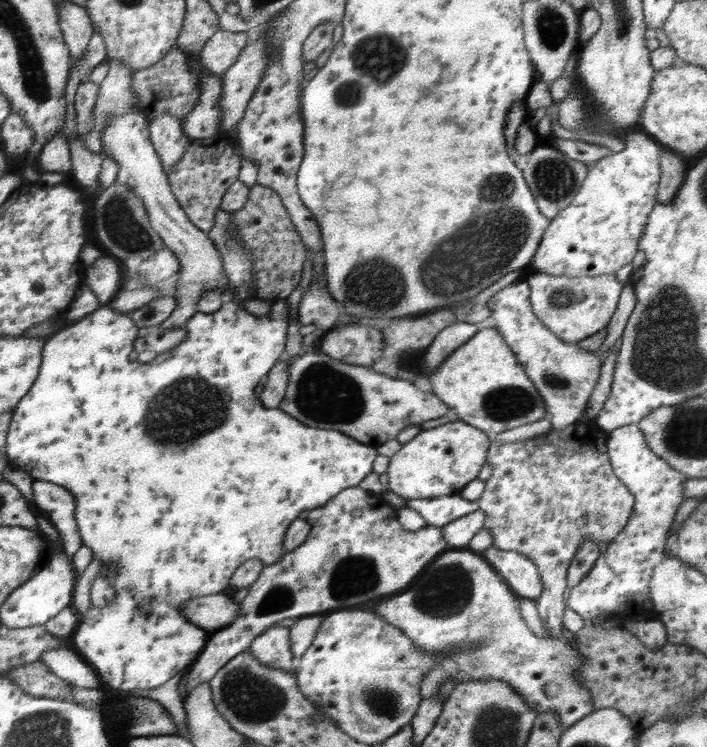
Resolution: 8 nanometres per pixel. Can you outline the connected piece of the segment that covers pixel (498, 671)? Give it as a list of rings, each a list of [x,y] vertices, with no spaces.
[[[467,547],[452,548],[439,555],[430,566],[427,566],[419,578],[404,592],[389,596],[376,602],[370,610],[382,617],[392,626],[399,628],[412,644],[425,653],[434,653],[438,658],[436,666],[421,680],[421,700],[436,697],[443,704],[448,698],[439,692],[439,686],[450,679],[455,686],[468,681],[487,681],[498,679],[507,682],[534,709],[540,713],[554,713],[562,730],[576,725],[581,718],[594,711],[593,696],[581,685],[575,674],[581,664],[581,654],[577,653],[563,638],[540,638],[533,633],[520,616],[518,595],[501,578],[482,554],[474,553]]]

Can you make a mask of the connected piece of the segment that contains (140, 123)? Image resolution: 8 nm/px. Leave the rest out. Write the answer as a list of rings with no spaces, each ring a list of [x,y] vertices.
[[[139,111],[134,114],[110,117],[103,128],[102,139],[103,158],[113,158],[118,165],[115,182],[128,186],[136,196],[142,199],[150,226],[160,235],[163,246],[176,255],[181,266],[178,290],[174,296],[177,300],[176,308],[164,322],[159,324],[159,327],[164,330],[183,327],[185,322],[198,312],[197,302],[201,294],[207,290],[219,290],[226,300],[235,300],[229,280],[223,273],[222,255],[214,247],[214,242],[209,235],[201,231],[188,218],[171,191],[167,175],[163,173],[163,164],[150,140],[149,122],[146,120],[146,115]]]

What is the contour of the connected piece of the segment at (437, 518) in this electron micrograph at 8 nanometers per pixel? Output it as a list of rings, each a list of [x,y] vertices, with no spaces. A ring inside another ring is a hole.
[[[462,495],[405,499],[409,510],[418,512],[429,526],[444,527],[450,522],[478,510],[479,500],[466,500]]]

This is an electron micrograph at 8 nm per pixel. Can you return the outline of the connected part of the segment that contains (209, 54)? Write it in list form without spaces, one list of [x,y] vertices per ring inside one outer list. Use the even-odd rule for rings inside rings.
[[[217,31],[200,50],[200,62],[208,72],[221,75],[226,72],[246,47],[244,32]]]

